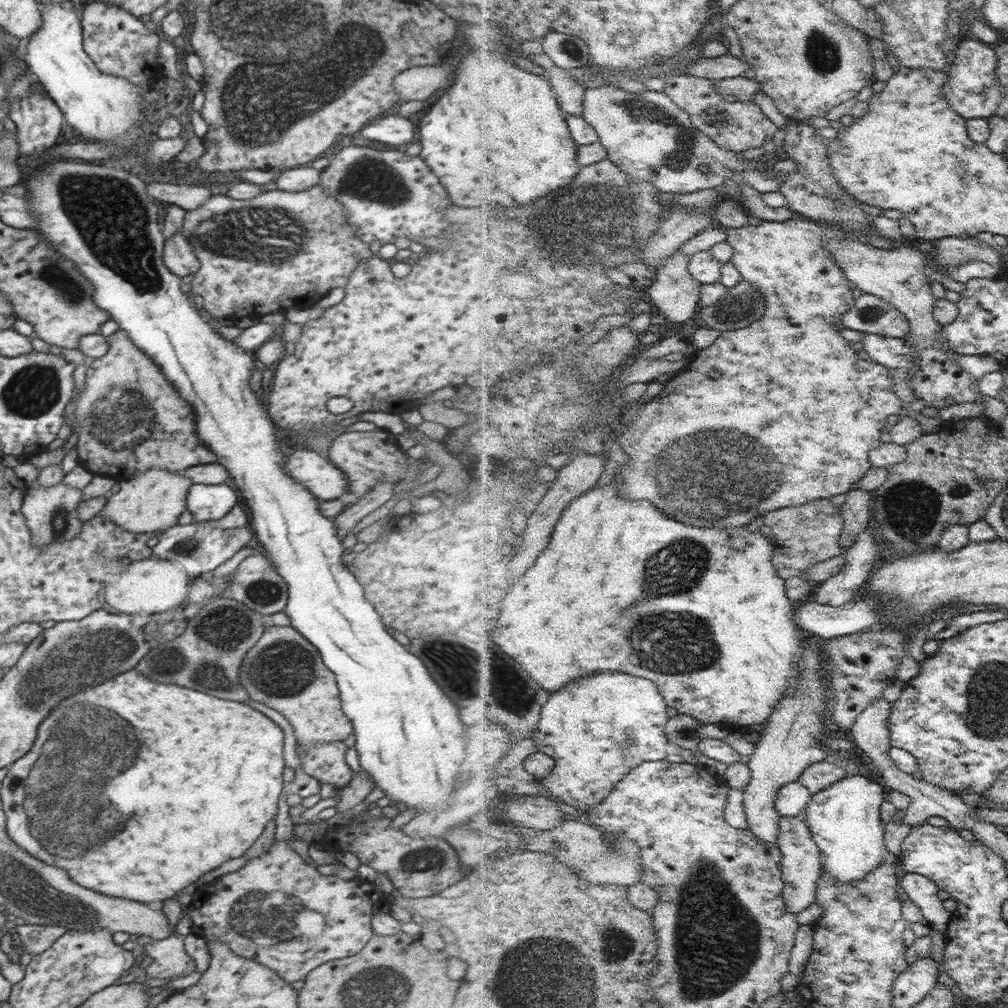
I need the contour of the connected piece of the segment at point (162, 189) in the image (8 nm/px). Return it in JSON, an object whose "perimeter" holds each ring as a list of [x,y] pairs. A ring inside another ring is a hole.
{"perimeter":[[[156,182],[146,185],[146,192],[150,198],[158,201],[170,203],[184,211],[195,210],[202,207],[210,199],[211,192],[204,186],[188,186],[176,184],[164,184]]]}

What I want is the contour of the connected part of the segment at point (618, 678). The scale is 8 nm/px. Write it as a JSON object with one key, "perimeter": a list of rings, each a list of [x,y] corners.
{"perimeter":[[[600,672],[590,678],[582,678],[570,683],[562,692],[556,692],[546,704],[543,718],[534,738],[542,752],[557,760],[556,768],[542,781],[548,792],[574,806],[576,809],[590,812],[605,802],[610,794],[630,773],[645,762],[660,761],[668,758],[670,739],[667,726],[673,711],[668,705],[658,684],[640,676],[626,672]]]}

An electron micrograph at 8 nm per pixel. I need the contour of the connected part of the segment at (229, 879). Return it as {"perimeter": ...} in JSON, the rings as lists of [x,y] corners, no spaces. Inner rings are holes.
{"perimeter":[[[293,831],[289,840],[278,841],[274,839],[272,848],[269,851],[262,853],[258,857],[250,857],[247,863],[239,870],[227,873],[226,876],[221,876],[216,882],[212,881],[204,886],[200,886],[198,892],[196,892],[198,896],[194,896],[188,905],[192,924],[204,930],[202,934],[205,934],[205,936],[202,936],[202,938],[206,942],[209,944],[216,943],[216,941],[227,942],[234,954],[267,966],[269,969],[277,972],[288,983],[304,980],[311,970],[318,968],[318,965],[322,963],[346,958],[360,952],[374,934],[371,927],[372,916],[386,911],[390,903],[390,898],[387,898],[372,882],[361,879],[344,880],[334,875],[322,875],[319,873],[316,865],[306,863],[300,855],[291,849],[289,842],[298,839],[298,836],[294,836],[294,833]]]}

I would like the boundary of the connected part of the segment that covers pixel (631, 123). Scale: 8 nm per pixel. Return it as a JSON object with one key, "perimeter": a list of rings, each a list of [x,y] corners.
{"perimeter":[[[617,85],[594,86],[587,89],[583,115],[597,128],[601,142],[609,150],[610,160],[614,160],[622,172],[626,172],[634,182],[654,184],[664,193],[684,195],[715,189],[722,186],[724,180],[732,178],[734,173],[752,170],[778,174],[784,182],[790,180],[790,174],[774,171],[773,161],[749,161],[741,152],[722,148],[694,124],[693,116],[665,90],[635,93]]]}

